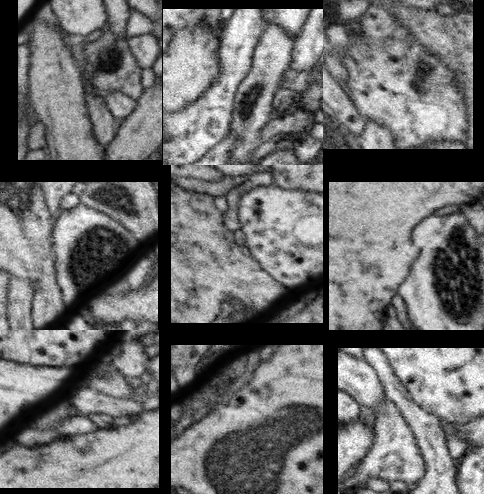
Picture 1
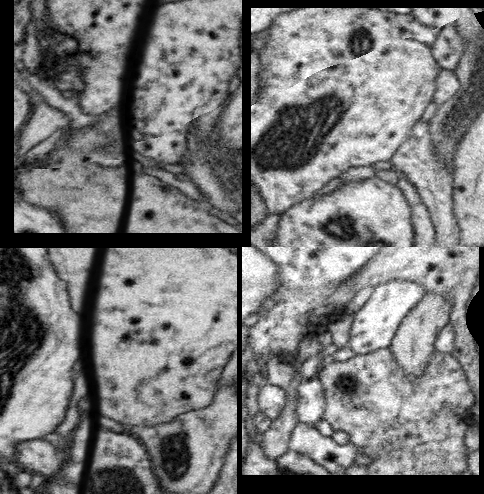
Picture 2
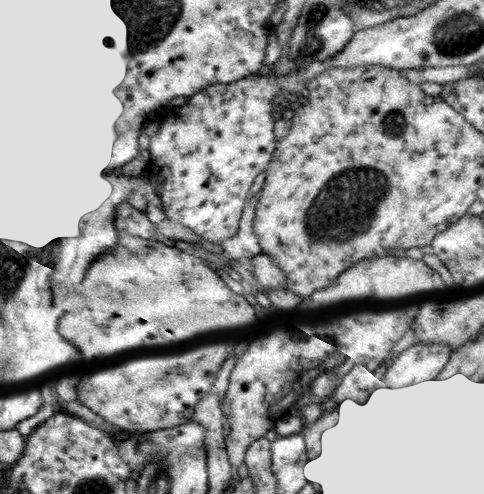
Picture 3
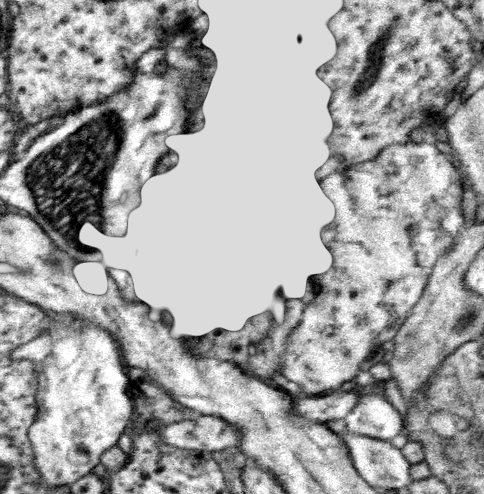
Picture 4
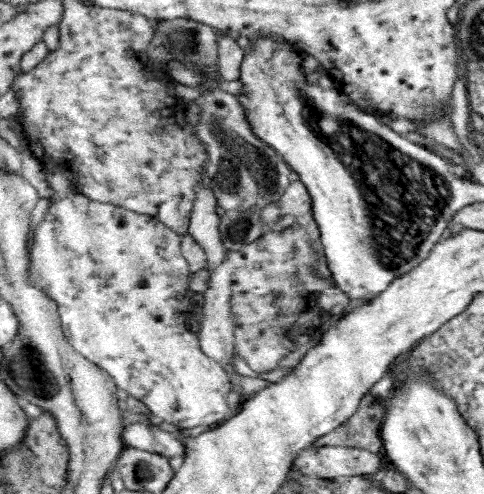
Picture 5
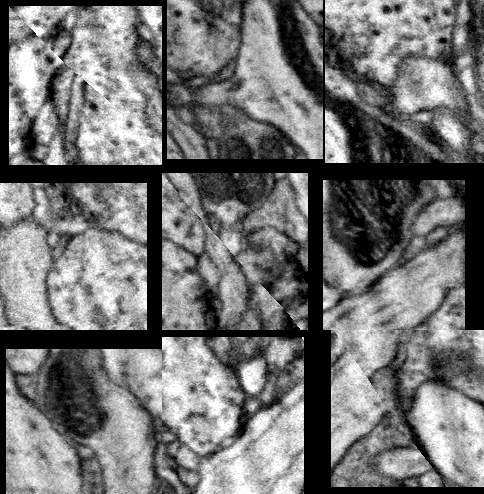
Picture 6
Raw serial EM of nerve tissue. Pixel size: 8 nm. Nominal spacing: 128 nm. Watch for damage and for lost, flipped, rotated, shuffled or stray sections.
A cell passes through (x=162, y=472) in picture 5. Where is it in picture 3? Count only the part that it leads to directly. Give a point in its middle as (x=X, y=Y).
(x=288, y=466)

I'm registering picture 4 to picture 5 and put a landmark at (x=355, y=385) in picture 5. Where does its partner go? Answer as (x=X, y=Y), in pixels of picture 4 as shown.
(x=149, y=362)

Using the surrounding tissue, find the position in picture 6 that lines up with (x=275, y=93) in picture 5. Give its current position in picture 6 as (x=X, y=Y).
(x=284, y=71)

